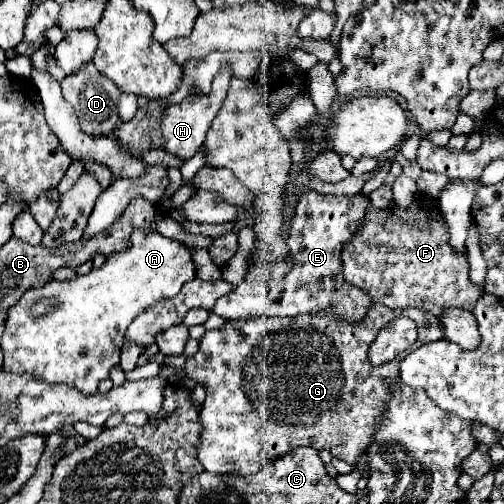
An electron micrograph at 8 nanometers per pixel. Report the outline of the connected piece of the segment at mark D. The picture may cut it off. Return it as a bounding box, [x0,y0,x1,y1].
[62,62,122,136]

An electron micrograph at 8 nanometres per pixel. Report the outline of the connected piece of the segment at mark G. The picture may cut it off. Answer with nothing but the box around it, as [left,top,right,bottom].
[184,304,444,476]

